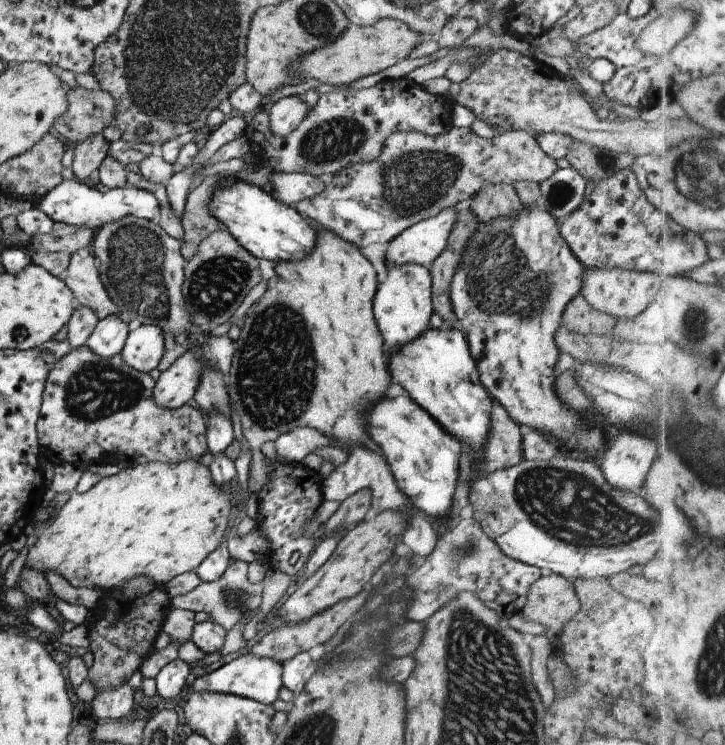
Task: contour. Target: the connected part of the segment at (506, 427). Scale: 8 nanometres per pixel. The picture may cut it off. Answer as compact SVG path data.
M500 403L492 405L490 422L490 436L484 445L481 470L478 470L480 474L516 467L523 459L520 424L510 418Z

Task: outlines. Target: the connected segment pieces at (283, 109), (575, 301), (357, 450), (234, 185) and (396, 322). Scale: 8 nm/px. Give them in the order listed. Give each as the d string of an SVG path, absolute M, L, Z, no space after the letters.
M290 96L269 105L269 125L274 136L286 136L294 132L309 114L308 104L304 98Z
M576 294L564 308L562 323L575 334L594 335L600 340L605 335L612 333L616 324L614 316L599 312L595 307L590 306L582 294Z
M350 446L350 460L348 460L348 464L336 468L325 479L322 489L322 499L344 500L350 494L354 494L356 490L364 488L364 486L372 488L372 492L374 492L372 510L370 510L374 514L378 514L378 506L384 506L386 510L396 510L396 508L402 508L408 501L408 496L398 490L398 486L396 486L396 482L394 482L394 478L390 474L390 468L388 468L386 460L374 448L368 448L368 446Z
M222 180L212 196L210 214L222 222L232 237L256 259L278 262L298 262L316 248L318 230L306 222L298 210L277 200L269 190L240 182Z
M413 263L394 266L388 272L388 278L377 284L376 300L374 300L374 316L376 324L384 336L386 352L398 350L406 346L426 330L430 330L430 319L434 312L431 296L431 275L427 267Z

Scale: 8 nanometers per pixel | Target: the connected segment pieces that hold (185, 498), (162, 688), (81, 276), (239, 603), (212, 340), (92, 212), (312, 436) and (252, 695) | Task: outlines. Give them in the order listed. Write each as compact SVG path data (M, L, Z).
M206 459L200 460L184 460L184 462L147 462L146 464L137 464L124 467L124 470L115 475L101 478L101 480L91 489L84 493L72 492L68 502L57 513L50 526L44 530L44 534L40 536L34 544L28 544L28 555L25 560L24 567L34 568L38 572L42 572L42 576L46 576L48 570L54 570L56 574L60 574L73 588L84 587L87 590L99 589L100 592L108 592L109 590L120 590L132 578L148 576L150 580L154 580L156 584L165 584L168 580L176 578L190 570L196 570L200 566L200 562L212 554L231 533L231 526L228 525L228 514L232 508L232 498L224 492L220 486L216 486L216 482L212 482L212 474L210 474L209 465Z
M174 658L164 665L156 674L157 695L165 698L168 702L174 702L182 688L186 686L190 665L180 658Z
M80 248L70 256L66 272L65 284L72 290L74 298L80 305L88 306L96 312L98 320L112 314L120 316L116 304L109 298L106 288L102 285L96 268L96 259L86 248Z
M234 561L232 565L226 569L222 576L212 582L202 581L194 590L176 596L171 599L174 608L182 608L182 610L192 610L192 612L206 612L210 615L212 622L220 624L227 632L236 626L236 622L240 622L244 618L245 613L250 611L250 619L252 612L258 610L262 604L263 584L248 582L248 562Z
M227 334L224 336L209 335L208 340L204 342L204 346L200 346L200 348L192 348L192 346L189 346L184 354L180 358L176 358L176 361L172 362L172 366L168 370L162 371L158 380L154 382L154 402L158 406L162 406L162 408L170 409L180 408L186 403L192 403L204 368L218 370L220 374L225 376L228 374L235 352L234 342Z
M76 179L63 180L63 182L50 190L40 201L41 212L44 212L54 223L61 222L66 225L78 226L78 228L100 229L104 224L115 222L124 216L136 216L137 218L152 219L162 212L158 198L147 190L127 185L100 192L89 182L80 182Z
M296 428L275 440L277 454L286 461L297 461L322 446L334 446L334 440L314 428Z
M247 653L224 664L217 670L197 678L193 683L194 692L214 692L234 694L260 702L260 704L271 705L278 699L281 688L284 687L282 680L284 664L276 662L272 658L256 656Z

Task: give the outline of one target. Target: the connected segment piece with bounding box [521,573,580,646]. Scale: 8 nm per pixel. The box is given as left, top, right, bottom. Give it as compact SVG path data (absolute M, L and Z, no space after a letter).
M552 573L549 576L540 577L532 584L521 612L524 620L543 625L546 629L544 636L549 639L551 645L555 646L564 626L572 620L573 616L576 616L579 610L580 600L576 596L574 585L560 574Z

